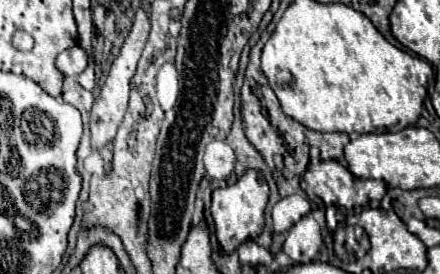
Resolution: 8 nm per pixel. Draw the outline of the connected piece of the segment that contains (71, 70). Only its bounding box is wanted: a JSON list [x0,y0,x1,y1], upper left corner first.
[57,46,87,76]

